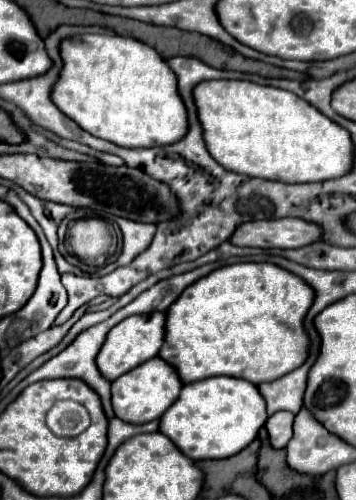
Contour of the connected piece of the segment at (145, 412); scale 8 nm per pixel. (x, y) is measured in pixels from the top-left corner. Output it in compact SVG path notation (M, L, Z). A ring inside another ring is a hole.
M153 357L113 381L111 385L113 411L123 421L147 423L159 419L165 413L165 409L169 409L169 405L179 397L181 389L183 389L183 381L177 375L177 371L161 357Z

